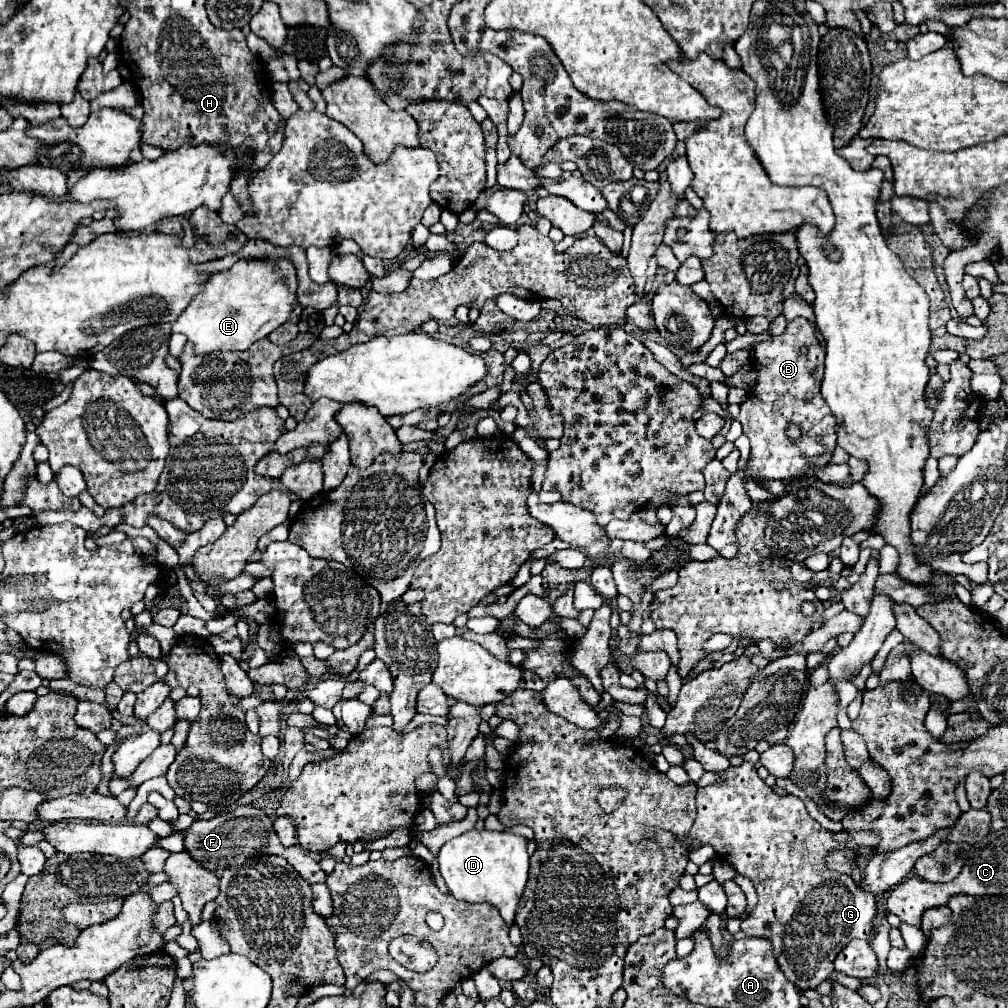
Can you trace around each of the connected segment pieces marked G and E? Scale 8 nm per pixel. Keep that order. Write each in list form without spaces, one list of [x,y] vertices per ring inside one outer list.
[[[743,763],[739,767],[731,765],[723,775],[727,779],[725,785],[707,785],[697,789],[697,819],[687,835],[673,835],[667,829],[653,829],[653,841],[659,847],[673,847],[677,843],[691,847],[693,841],[711,845],[721,861],[729,863],[739,875],[751,879],[757,889],[759,903],[741,923],[743,933],[749,937],[769,937],[785,977],[801,991],[815,989],[831,977],[835,957],[851,939],[873,939],[875,931],[871,923],[877,915],[877,901],[871,893],[863,891],[851,875],[827,867],[825,857],[831,851],[843,851],[849,859],[855,859],[855,855],[845,847],[845,843],[835,841],[833,831],[823,829],[815,819],[811,819],[799,797],[779,797],[763,779],[759,779],[757,769],[751,763]]]
[[[239,259],[231,269],[211,275],[205,291],[197,295],[173,323],[173,333],[187,335],[197,355],[209,355],[213,351],[247,351],[255,341],[265,339],[273,329],[277,329],[289,319],[289,313],[295,303],[295,289],[297,277],[289,261],[281,261],[281,269],[269,269],[269,265],[261,265],[261,261]]]

